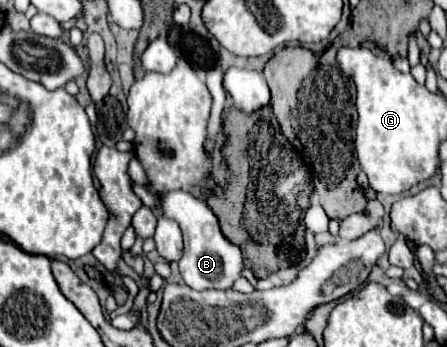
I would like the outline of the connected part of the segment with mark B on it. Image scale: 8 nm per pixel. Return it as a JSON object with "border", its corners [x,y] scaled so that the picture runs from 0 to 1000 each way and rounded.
{"border":[[[380,550],[362,573],[362,608],[371,625],[389,631],[412,683],[412,735],[403,746],[403,793],[412,816],[438,839],[452,833],[519,833],[523,816],[541,798],[546,746],[532,706],[510,695],[488,648],[479,608],[434,562],[416,550]]]}

